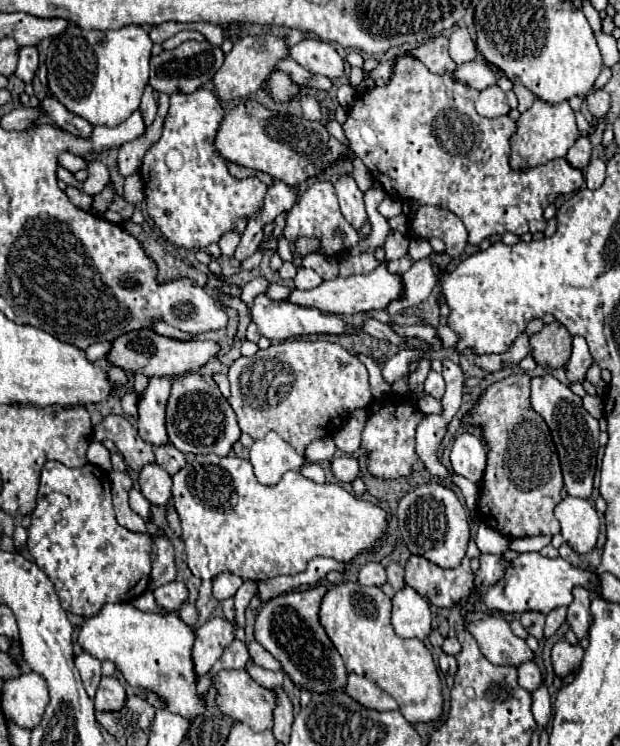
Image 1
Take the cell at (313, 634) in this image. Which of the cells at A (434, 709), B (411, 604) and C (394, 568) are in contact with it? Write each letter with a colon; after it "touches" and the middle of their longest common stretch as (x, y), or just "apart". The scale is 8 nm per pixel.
A: touches (328, 635)
B: apart
C: apart

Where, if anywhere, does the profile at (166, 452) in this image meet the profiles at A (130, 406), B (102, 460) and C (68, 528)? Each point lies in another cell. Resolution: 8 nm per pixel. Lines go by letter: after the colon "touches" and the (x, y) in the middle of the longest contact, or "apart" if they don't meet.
A: apart
B: apart
C: apart

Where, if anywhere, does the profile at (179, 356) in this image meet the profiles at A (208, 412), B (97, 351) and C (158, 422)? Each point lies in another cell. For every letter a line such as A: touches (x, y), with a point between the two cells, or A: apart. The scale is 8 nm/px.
A: touches (184, 374)
B: touches (109, 350)
C: touches (160, 376)

